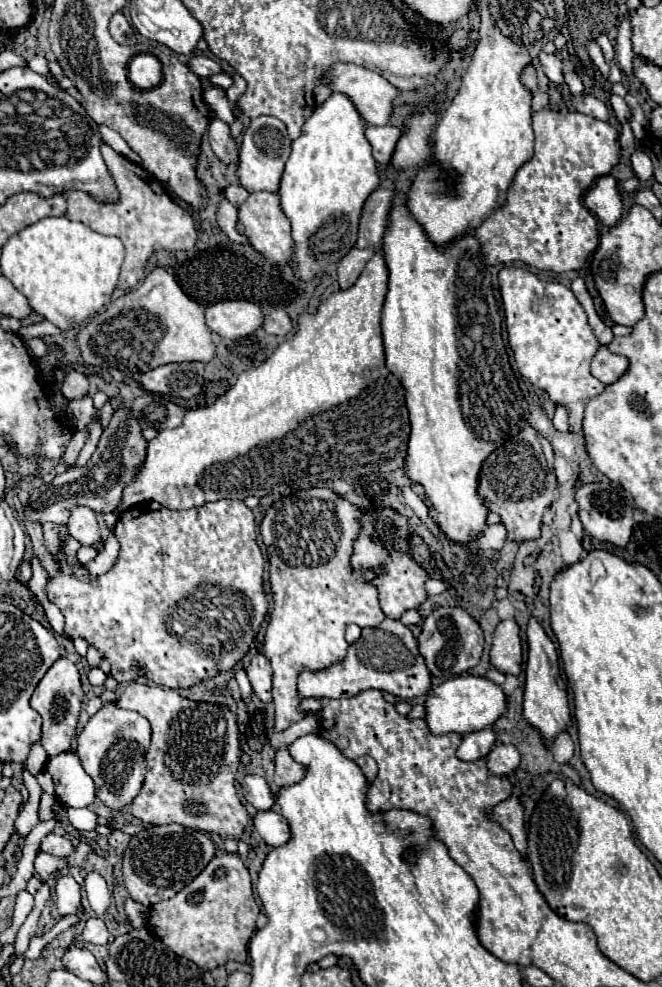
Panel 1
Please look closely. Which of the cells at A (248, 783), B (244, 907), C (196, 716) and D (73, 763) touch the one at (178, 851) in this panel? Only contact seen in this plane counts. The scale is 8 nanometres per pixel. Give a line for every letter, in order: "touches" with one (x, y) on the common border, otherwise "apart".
A: apart
B: touches (186, 884)
C: touches (179, 824)
D: apart

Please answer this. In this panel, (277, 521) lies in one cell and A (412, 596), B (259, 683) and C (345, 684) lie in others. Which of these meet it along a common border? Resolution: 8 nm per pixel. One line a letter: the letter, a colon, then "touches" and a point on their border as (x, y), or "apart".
A: touches (368, 567)
B: touches (272, 673)
C: touches (317, 670)

